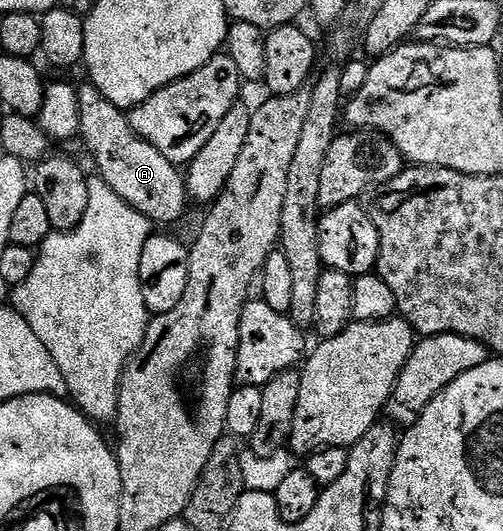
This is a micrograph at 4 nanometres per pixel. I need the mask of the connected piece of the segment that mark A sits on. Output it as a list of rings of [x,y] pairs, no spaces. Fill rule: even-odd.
[[[90,82],[78,91],[80,107],[79,139],[84,139],[92,160],[96,163],[99,179],[106,181],[110,190],[118,194],[134,210],[141,212],[153,225],[176,224],[190,205],[186,176],[177,165],[172,164],[150,142],[146,142],[132,129],[132,123],[121,109],[104,99]]]

